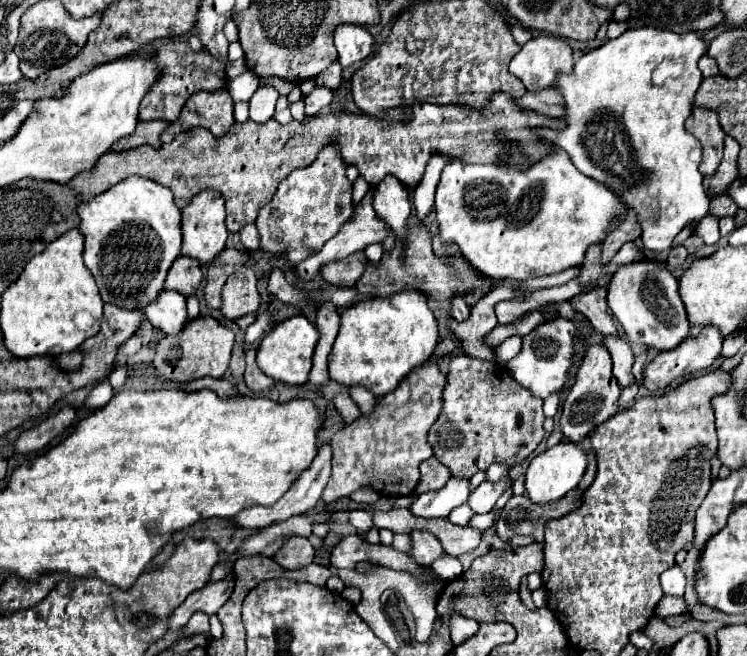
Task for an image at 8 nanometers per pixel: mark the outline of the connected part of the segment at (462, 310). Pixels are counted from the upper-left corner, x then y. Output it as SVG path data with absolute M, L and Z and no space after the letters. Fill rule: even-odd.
M455 296L455 298L451 300L451 316L453 316L457 322L463 322L463 320L469 318L469 306L467 306L467 302L465 302L463 298Z

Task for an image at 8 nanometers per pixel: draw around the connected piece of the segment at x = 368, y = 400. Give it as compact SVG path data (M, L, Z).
M353 386L353 388L349 388L349 394L351 394L351 398L357 402L357 406L361 408L363 414L371 412L373 406L375 406L375 402L377 402L377 398L375 398L367 388L363 388L363 386Z

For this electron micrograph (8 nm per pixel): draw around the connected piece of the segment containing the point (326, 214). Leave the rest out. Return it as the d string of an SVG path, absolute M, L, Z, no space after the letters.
M323 148L315 164L293 170L279 190L271 198L271 204L265 204L259 210L255 226L259 230L259 248L271 256L289 260L291 266L297 266L311 254L319 252L323 244L333 238L339 228L349 220L351 206L351 182L345 176L345 164L337 148Z

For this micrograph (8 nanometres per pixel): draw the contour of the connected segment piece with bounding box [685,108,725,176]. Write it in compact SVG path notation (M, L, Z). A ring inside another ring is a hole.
M695 108L695 114L691 112L685 126L687 126L687 132L695 134L695 138L703 146L703 160L699 170L705 176L711 176L723 158L723 138L725 138L725 132L719 126L717 114L705 108ZM693 116L695 116L695 122L693 122Z

